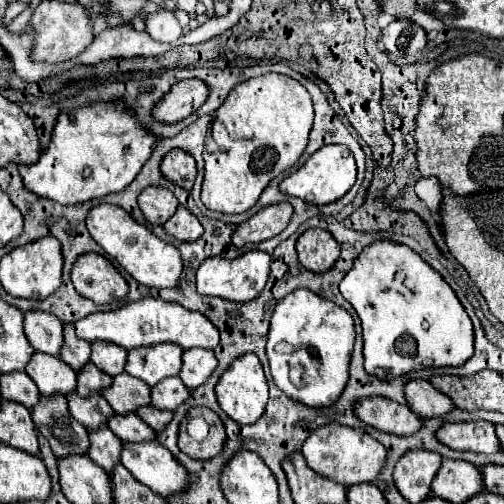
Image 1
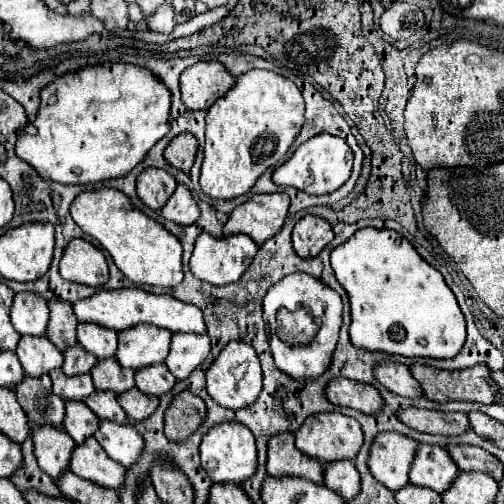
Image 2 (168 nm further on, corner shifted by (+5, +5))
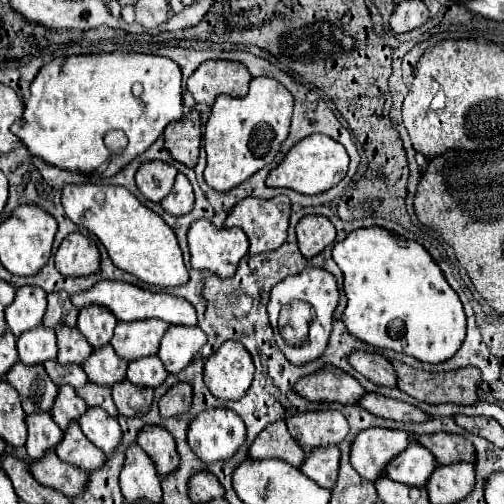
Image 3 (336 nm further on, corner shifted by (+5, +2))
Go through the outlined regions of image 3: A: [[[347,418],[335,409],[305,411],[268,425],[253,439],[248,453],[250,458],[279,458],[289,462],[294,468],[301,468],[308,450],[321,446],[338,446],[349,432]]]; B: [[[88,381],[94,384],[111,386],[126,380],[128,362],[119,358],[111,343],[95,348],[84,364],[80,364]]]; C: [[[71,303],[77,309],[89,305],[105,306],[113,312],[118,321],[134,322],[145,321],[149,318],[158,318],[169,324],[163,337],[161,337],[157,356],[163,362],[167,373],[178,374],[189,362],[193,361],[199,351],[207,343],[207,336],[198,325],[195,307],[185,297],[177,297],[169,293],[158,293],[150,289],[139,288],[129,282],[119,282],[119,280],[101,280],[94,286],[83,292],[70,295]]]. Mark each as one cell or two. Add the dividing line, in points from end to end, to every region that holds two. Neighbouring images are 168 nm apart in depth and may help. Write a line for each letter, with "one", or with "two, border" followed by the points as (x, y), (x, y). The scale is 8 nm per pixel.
A: two, border (284, 418), (288, 433), (307, 450)
B: one
C: two, border (169, 325), (183, 325), (197, 325)

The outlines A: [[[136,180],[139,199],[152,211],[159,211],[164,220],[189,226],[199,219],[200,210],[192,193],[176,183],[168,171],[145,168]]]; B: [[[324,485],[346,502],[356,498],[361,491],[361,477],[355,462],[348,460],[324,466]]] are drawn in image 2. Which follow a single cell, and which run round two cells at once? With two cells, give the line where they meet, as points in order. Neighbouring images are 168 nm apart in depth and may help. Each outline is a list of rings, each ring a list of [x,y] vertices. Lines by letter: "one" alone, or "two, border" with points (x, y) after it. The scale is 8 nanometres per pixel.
A: two, border (178, 184), (169, 198), (160, 211)
B: one

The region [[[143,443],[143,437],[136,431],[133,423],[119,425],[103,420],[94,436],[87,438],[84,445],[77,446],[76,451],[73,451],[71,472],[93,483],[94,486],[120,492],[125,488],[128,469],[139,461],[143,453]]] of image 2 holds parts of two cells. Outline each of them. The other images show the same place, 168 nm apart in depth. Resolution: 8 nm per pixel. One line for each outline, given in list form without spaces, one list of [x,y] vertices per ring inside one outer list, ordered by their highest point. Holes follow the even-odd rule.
[[[103,420],[94,436],[106,454],[127,469],[133,467],[143,453],[143,437],[131,422],[119,425]]]
[[[87,438],[72,455],[71,472],[104,490],[120,492],[125,488],[128,469],[111,459],[95,439]]]

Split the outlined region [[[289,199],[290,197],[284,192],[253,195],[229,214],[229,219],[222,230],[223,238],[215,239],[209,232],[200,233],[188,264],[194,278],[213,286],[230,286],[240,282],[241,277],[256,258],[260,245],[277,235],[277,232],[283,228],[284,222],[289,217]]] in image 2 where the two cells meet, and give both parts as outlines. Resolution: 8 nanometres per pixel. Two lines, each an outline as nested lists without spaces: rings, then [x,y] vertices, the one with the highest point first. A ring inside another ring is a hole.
[[[284,192],[253,195],[229,214],[224,236],[249,235],[257,245],[277,235],[288,219],[290,197]]]
[[[202,232],[196,238],[188,266],[194,278],[201,282],[210,283],[213,286],[230,286],[240,282],[259,249],[260,245],[254,243],[249,235],[229,235],[215,239],[209,232]]]

